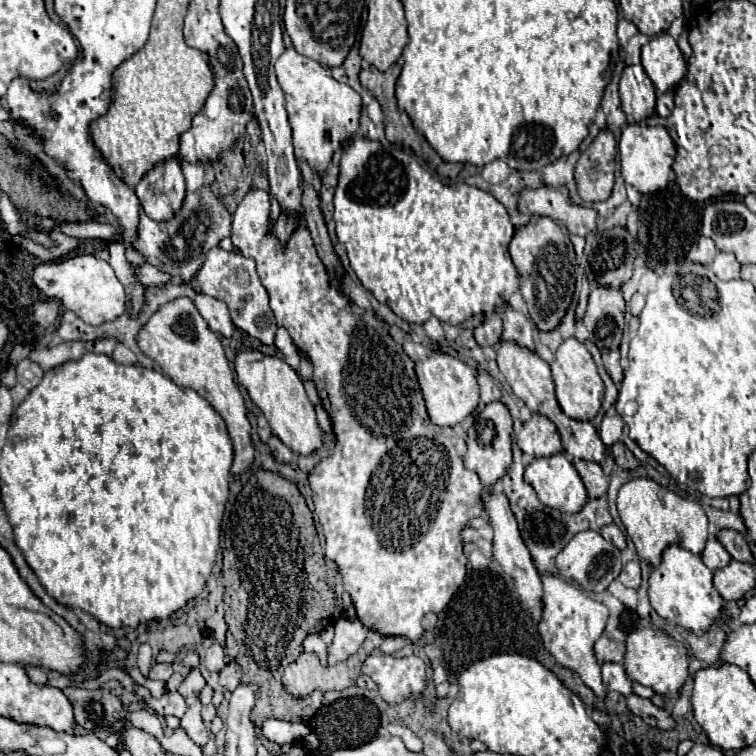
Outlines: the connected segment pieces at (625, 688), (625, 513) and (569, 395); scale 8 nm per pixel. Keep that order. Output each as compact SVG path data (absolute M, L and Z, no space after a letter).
M607 662L601 666L603 672L603 684L607 690L615 690L623 696L629 696L631 692L631 680L625 672L623 664L615 664L615 662Z
M639 478L623 484L617 496L617 510L627 530L627 536L637 548L637 554L651 566L659 566L663 550L671 544L679 544L693 554L701 554L705 548L707 516L703 508L697 502L673 494L671 490L659 486L653 480Z
M577 338L565 340L559 346L559 350L555 352L555 360L551 362L551 372L553 372L553 380L555 380L557 400L563 408L563 412L575 420L593 420L603 402L603 382L599 378L597 366L595 366L589 350Z

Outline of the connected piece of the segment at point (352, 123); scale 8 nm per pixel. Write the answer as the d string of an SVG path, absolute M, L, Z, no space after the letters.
M287 48L275 62L275 74L285 94L285 110L293 130L295 158L307 162L321 178L327 174L333 152L341 148L359 130L361 96L347 84L337 82L319 62L301 56L295 48Z

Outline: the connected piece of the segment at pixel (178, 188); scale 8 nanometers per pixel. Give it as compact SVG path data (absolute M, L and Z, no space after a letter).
M171 158L149 170L135 186L135 194L151 220L171 220L185 200L185 180L179 160Z

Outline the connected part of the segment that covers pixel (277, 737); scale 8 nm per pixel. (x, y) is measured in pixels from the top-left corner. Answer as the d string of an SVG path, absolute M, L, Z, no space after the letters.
M269 718L263 722L263 736L271 742L281 744L281 746L291 744L291 742L299 742L309 732L311 729L301 722L287 722L287 720L277 720L277 718Z

